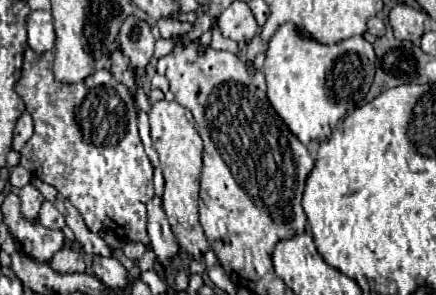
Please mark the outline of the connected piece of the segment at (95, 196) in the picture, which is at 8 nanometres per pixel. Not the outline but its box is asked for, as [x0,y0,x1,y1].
[16,48,154,246]

